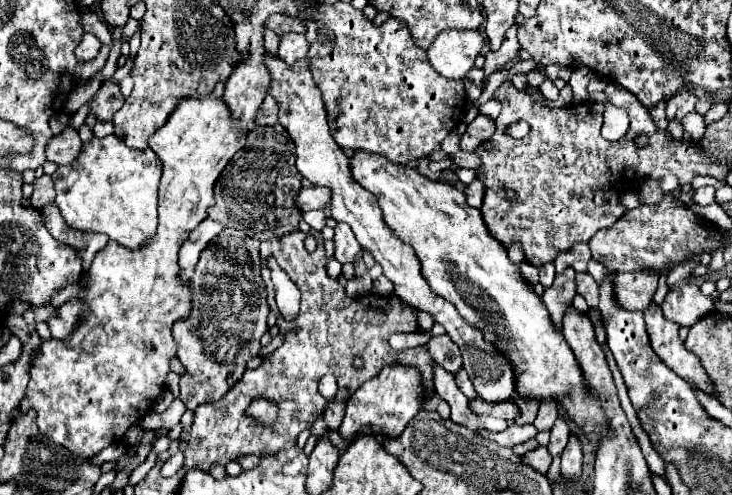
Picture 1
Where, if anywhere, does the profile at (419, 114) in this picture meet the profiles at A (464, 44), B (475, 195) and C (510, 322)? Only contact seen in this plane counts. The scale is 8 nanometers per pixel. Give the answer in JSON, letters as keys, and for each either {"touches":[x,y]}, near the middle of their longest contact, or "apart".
{"A":{"touches":[437,71]},"B":"apart","C":{"touches":[382,155]}}

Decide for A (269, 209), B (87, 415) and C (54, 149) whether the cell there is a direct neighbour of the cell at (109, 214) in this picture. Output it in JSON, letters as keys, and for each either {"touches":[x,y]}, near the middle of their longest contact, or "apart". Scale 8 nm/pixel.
{"A":"apart","B":{"touches":[157,208]},"C":{"touches":[75,161]}}

